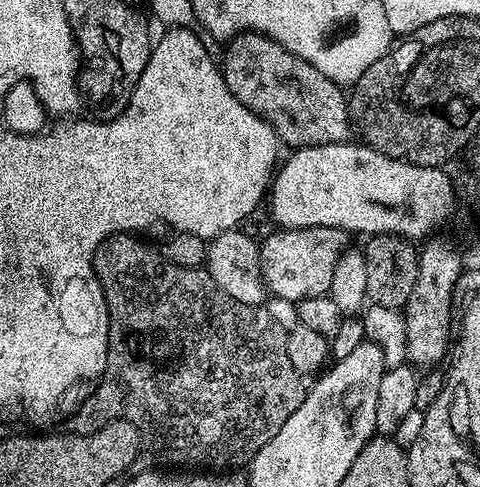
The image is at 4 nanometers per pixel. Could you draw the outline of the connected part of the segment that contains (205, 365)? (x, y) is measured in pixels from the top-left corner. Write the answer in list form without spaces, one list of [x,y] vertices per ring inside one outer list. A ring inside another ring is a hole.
[[[119,233],[109,235],[105,241],[99,245],[94,254],[94,272],[104,289],[106,298],[106,314],[108,316],[108,330],[106,332],[106,372],[98,380],[94,392],[79,405],[77,411],[69,416],[69,430],[74,433],[89,433],[104,429],[104,425],[114,422],[115,419],[126,419],[137,429],[141,442],[158,459],[163,459],[166,463],[179,463],[182,469],[226,469],[226,466],[238,467],[249,464],[254,454],[276,433],[280,433],[280,425],[288,421],[296,409],[304,401],[307,388],[302,387],[303,376],[292,369],[292,361],[288,358],[288,337],[287,328],[281,327],[268,312],[262,311],[261,306],[249,307],[240,301],[236,301],[202,267],[185,267],[176,265],[168,261],[157,246],[149,247],[146,243],[138,240],[139,236],[134,233]]]

